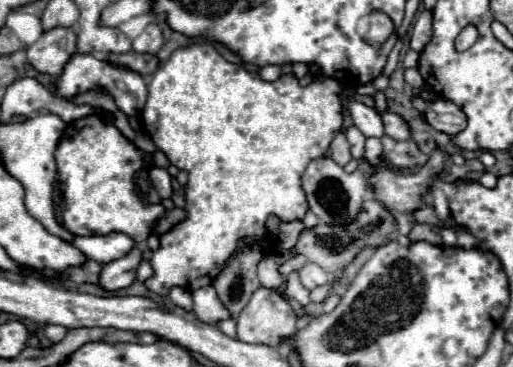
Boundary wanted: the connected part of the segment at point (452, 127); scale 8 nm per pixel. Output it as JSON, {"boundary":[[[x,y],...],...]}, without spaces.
{"boundary":[[[413,90],[413,108],[417,108],[417,112],[425,116],[427,124],[445,134],[457,134],[467,124],[465,114],[453,102],[447,100],[429,102],[421,96],[421,90]]]}

